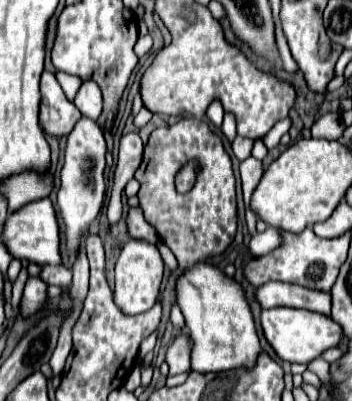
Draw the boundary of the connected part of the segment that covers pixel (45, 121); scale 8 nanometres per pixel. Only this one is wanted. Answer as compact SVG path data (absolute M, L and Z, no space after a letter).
M50 71L42 73L40 79L40 93L42 93L42 103L40 103L40 127L56 137L68 135L72 131L72 125L82 117L82 113L76 111L66 111L66 95L56 81L56 75Z

